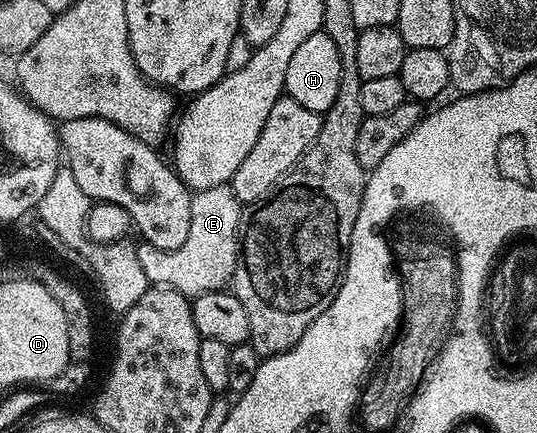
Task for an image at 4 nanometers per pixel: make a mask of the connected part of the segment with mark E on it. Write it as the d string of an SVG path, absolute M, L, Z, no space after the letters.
M225 185L197 191L192 196L190 233L178 249L163 251L148 242L136 247L138 262L149 284L169 287L185 297L195 297L211 291L223 291L236 275L240 263L240 233L242 204L236 200L231 186Z

